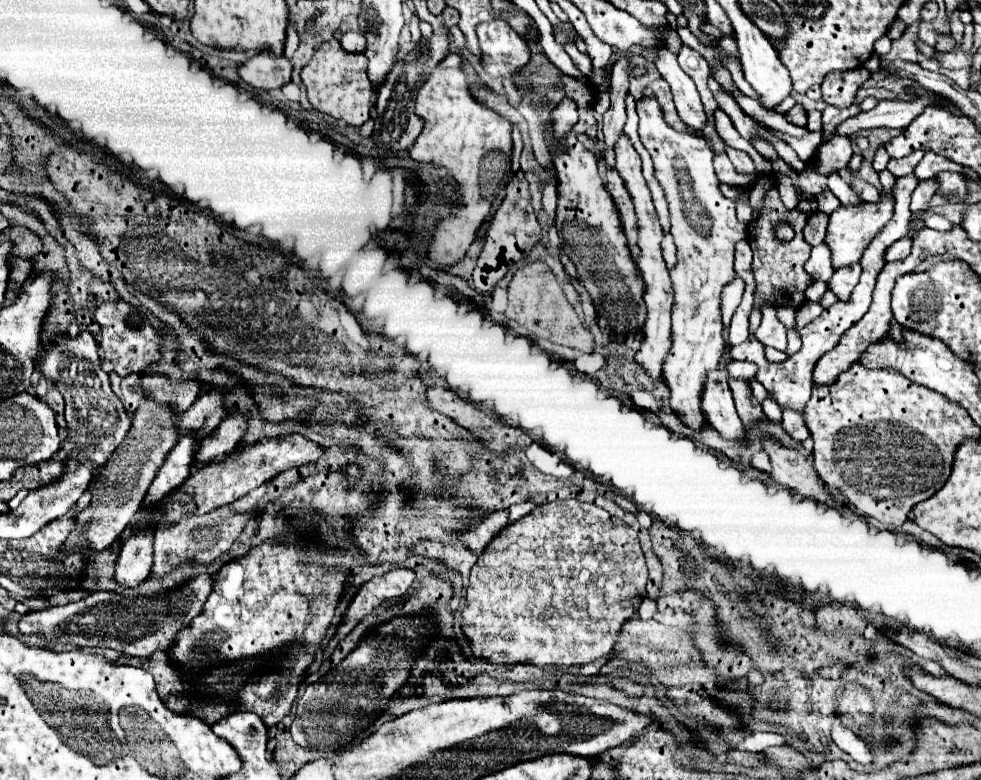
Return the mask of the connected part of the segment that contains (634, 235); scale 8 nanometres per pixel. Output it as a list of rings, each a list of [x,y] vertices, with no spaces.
[[[607,168],[607,192],[611,194],[615,206],[617,206],[617,212],[619,212],[619,218],[621,218],[621,224],[623,224],[623,234],[627,238],[627,246],[629,246],[629,252],[633,256],[633,260],[637,262],[639,254],[641,254],[641,248],[637,246],[637,238],[639,238],[639,226],[637,226],[637,214],[635,214],[635,208],[633,208],[633,200],[625,188],[625,182],[623,178],[619,176],[619,172],[615,168]]]

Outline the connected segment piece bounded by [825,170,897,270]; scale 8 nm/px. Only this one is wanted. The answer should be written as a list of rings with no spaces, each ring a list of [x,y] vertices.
[[[883,170],[881,174],[881,186],[883,186],[883,192],[881,192],[881,198],[879,202],[861,202],[861,204],[855,204],[855,206],[841,206],[837,208],[831,216],[829,216],[829,228],[827,228],[827,238],[825,242],[831,246],[833,250],[833,268],[841,268],[841,266],[849,266],[853,262],[859,262],[861,260],[861,252],[865,250],[865,244],[869,244],[869,240],[873,240],[873,236],[891,220],[893,216],[893,210],[895,210],[895,196],[893,196],[893,188],[895,188],[895,182],[897,178]]]

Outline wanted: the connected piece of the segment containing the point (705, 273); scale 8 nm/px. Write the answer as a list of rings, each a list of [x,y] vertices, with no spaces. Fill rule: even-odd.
[[[655,98],[637,102],[639,138],[655,164],[655,178],[665,192],[671,212],[671,234],[677,246],[677,262],[671,268],[675,292],[673,304],[673,346],[663,364],[665,380],[671,388],[671,408],[681,420],[699,430],[703,426],[701,388],[705,374],[715,370],[725,342],[721,324],[721,292],[735,280],[735,244],[747,236],[747,226],[735,216],[735,202],[719,192],[713,168],[713,152],[699,134],[679,132],[667,124],[665,112]]]

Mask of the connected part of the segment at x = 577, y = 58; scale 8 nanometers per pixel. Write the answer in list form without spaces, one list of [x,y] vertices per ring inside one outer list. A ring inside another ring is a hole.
[[[571,43],[567,44],[564,49],[571,57],[576,68],[588,77],[592,71],[592,62],[589,56],[580,53],[577,47]]]

